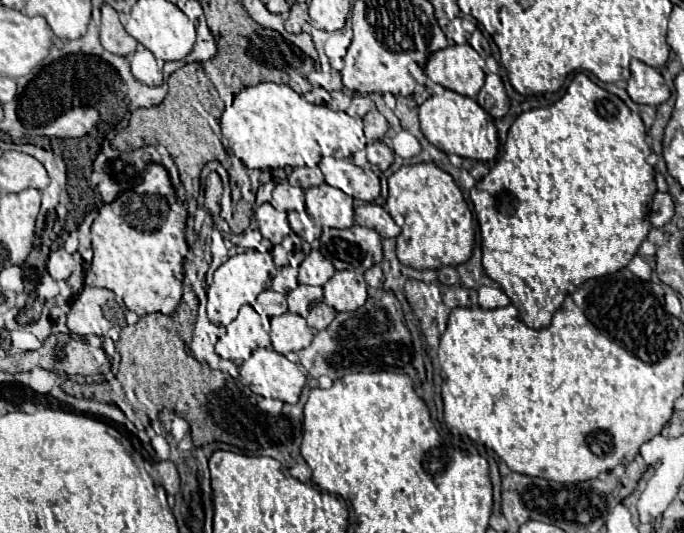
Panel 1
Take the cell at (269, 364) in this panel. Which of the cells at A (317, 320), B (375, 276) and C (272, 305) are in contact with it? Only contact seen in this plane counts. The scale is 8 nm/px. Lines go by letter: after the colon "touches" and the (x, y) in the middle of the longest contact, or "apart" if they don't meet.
A: apart
B: apart
C: apart

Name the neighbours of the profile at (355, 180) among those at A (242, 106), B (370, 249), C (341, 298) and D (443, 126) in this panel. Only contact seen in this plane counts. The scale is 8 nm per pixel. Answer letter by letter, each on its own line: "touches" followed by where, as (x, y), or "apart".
A: touches (340, 158)
B: apart
C: apart
D: apart

